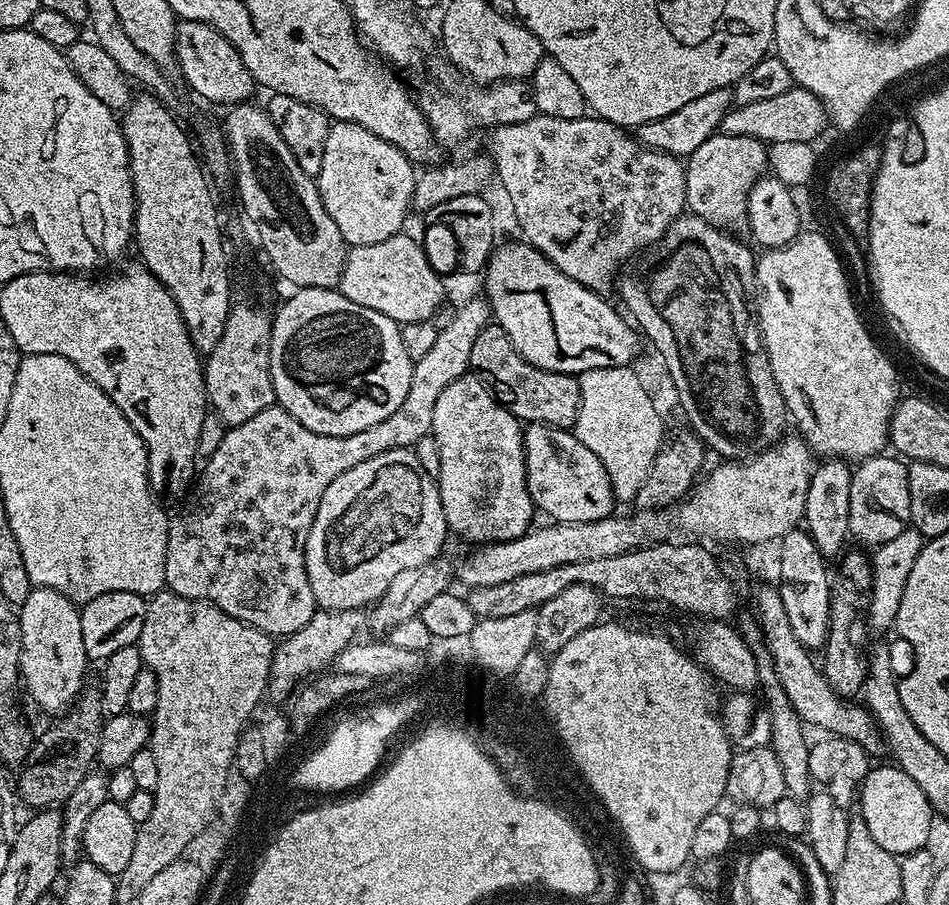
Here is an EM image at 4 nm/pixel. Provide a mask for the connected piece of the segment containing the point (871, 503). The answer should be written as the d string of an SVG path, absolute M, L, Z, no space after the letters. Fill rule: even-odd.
M877 454L855 465L850 482L849 530L864 544L879 546L898 538L912 522L908 464L895 455Z

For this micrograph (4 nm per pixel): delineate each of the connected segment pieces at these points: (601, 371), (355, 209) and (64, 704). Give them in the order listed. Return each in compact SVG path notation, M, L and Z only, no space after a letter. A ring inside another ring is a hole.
M599 368L579 373L580 409L574 425L578 442L598 454L598 462L612 475L612 486L617 501L635 501L654 458L664 445L666 431L660 412L648 397L644 384L627 368Z
M345 120L335 121L326 134L326 154L322 154L322 170L318 177L320 197L326 206L326 214L334 218L345 245L370 246L370 242L386 242L386 238L401 235L404 219L412 208L412 195L416 185L417 169L412 161L390 142L370 134L357 124Z
M33 587L18 611L22 626L20 678L27 699L29 696L44 712L63 714L85 687L84 671L90 667L86 646L82 646L80 608L56 590Z

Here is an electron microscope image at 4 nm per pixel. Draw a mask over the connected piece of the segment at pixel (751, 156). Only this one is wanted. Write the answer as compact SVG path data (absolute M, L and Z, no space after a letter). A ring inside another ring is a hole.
M723 134L711 136L686 160L686 198L691 215L701 216L725 230L732 230L735 224L743 225L748 219L750 190L769 168L769 149L763 140Z

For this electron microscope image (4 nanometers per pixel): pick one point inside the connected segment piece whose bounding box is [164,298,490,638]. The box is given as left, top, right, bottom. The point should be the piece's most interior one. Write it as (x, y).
(239, 542)

